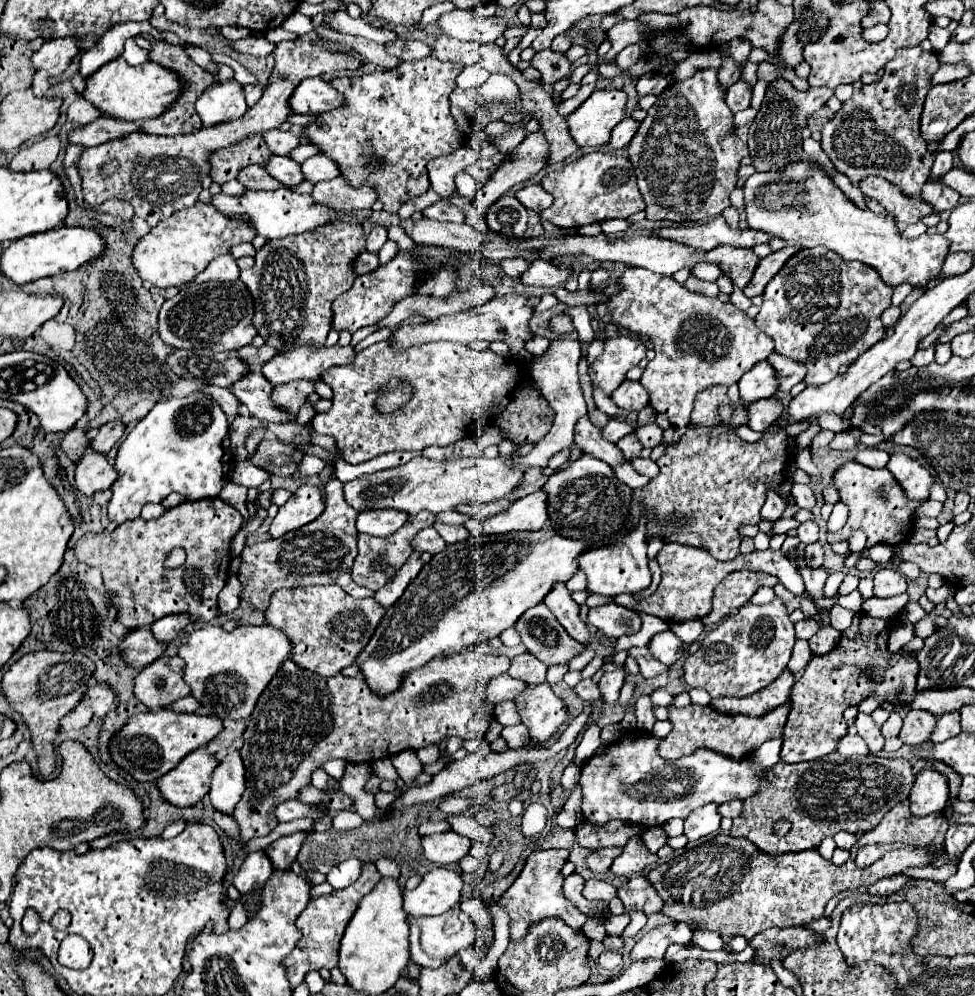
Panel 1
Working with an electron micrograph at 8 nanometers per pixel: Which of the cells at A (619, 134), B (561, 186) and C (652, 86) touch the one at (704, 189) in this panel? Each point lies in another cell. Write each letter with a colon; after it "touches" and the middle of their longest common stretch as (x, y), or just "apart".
A: touches (634, 134)
B: touches (637, 183)
C: touches (665, 88)

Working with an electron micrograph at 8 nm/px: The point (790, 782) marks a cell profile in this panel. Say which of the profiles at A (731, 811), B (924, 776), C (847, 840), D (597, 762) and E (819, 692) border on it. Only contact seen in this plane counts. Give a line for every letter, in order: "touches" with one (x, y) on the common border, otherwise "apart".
A: touches (740, 812)
B: touches (911, 787)
C: touches (844, 831)
D: touches (761, 787)
E: touches (807, 760)

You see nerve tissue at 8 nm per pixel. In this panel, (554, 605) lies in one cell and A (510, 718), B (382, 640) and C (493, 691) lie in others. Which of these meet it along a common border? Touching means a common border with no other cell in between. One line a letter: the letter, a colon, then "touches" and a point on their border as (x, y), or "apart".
A: apart
B: touches (551, 589)
C: apart

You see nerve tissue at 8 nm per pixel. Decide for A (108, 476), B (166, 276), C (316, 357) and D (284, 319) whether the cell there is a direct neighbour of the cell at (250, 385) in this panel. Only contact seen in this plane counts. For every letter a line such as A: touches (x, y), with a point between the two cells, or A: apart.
A: apart
B: apart
C: touches (267, 378)
D: apart

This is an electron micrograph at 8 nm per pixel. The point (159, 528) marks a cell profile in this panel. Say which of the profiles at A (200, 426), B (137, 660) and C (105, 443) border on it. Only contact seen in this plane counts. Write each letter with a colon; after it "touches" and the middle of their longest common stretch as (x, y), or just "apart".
A: touches (201, 498)
B: touches (141, 627)
C: apart

